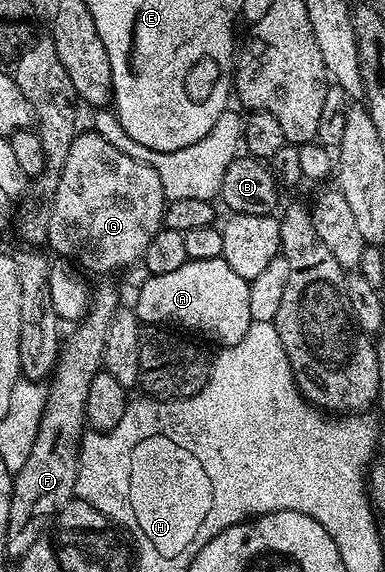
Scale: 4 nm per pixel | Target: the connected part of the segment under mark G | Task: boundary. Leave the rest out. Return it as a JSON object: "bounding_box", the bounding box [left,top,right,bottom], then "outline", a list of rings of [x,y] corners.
{"bounding_box":[47,131,165,274],"outline":[[[94,131],[80,132],[73,139],[67,158],[63,160],[63,169],[49,208],[51,218],[47,224],[47,245],[63,256],[60,258],[70,259],[88,274],[109,273],[113,269],[123,269],[134,261],[136,264],[142,258],[145,247],[153,243],[153,235],[164,228],[165,198],[160,175],[149,163],[125,155]]]}

